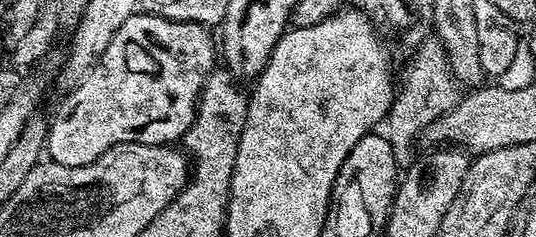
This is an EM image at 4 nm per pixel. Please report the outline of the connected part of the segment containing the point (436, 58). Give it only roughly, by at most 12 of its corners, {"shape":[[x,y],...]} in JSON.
{"shape":[[437,38],[424,39],[384,119],[400,168],[456,108],[460,84]]}

